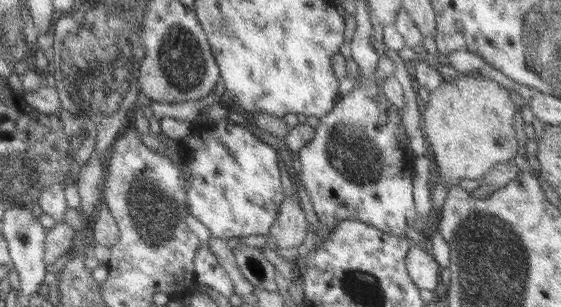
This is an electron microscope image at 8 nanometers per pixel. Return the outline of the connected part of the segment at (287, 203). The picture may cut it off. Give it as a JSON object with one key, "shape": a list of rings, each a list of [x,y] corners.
{"shape":[[[295,196],[294,199],[284,197],[279,204],[279,209],[270,225],[268,234],[277,248],[297,248],[302,244],[306,234],[306,218],[300,203]]]}

